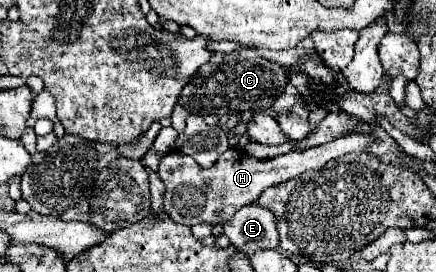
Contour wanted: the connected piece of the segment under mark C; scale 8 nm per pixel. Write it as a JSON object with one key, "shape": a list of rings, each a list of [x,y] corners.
{"shape":[[[240,49],[234,53],[214,53],[212,59],[194,73],[194,77],[184,85],[178,105],[188,109],[194,115],[216,115],[230,117],[234,113],[244,113],[246,109],[266,111],[274,101],[284,93],[284,87],[290,83],[288,73],[282,65],[268,61],[256,51]]]}

